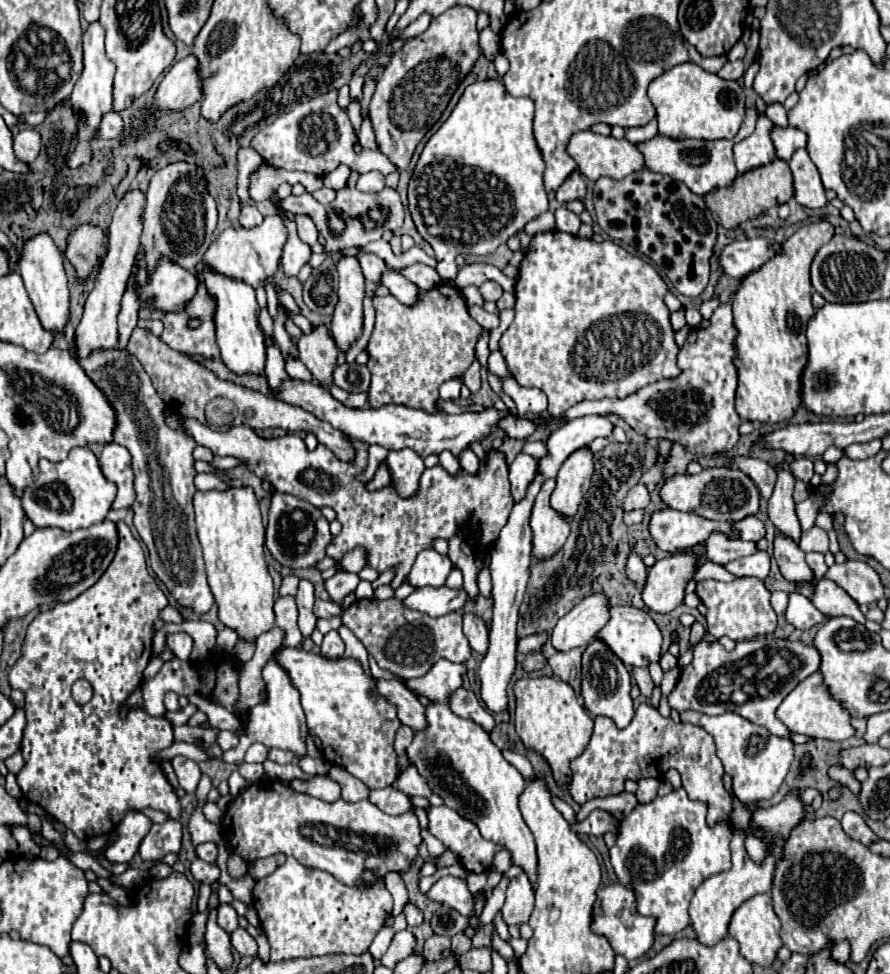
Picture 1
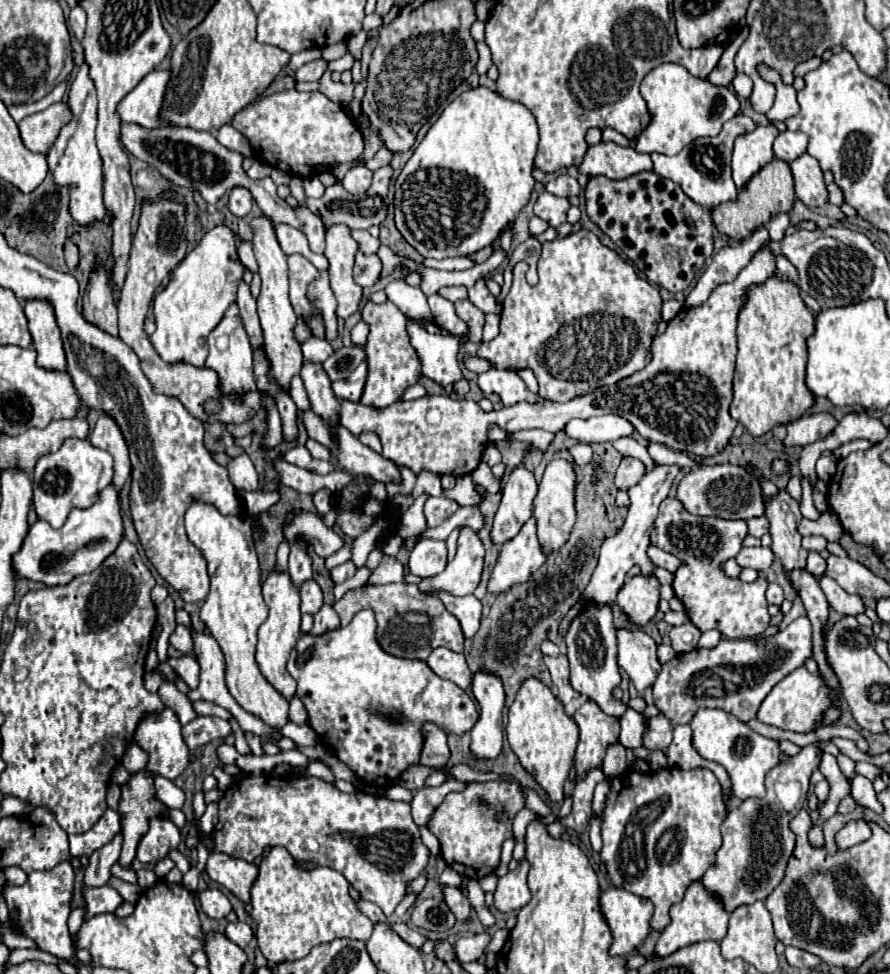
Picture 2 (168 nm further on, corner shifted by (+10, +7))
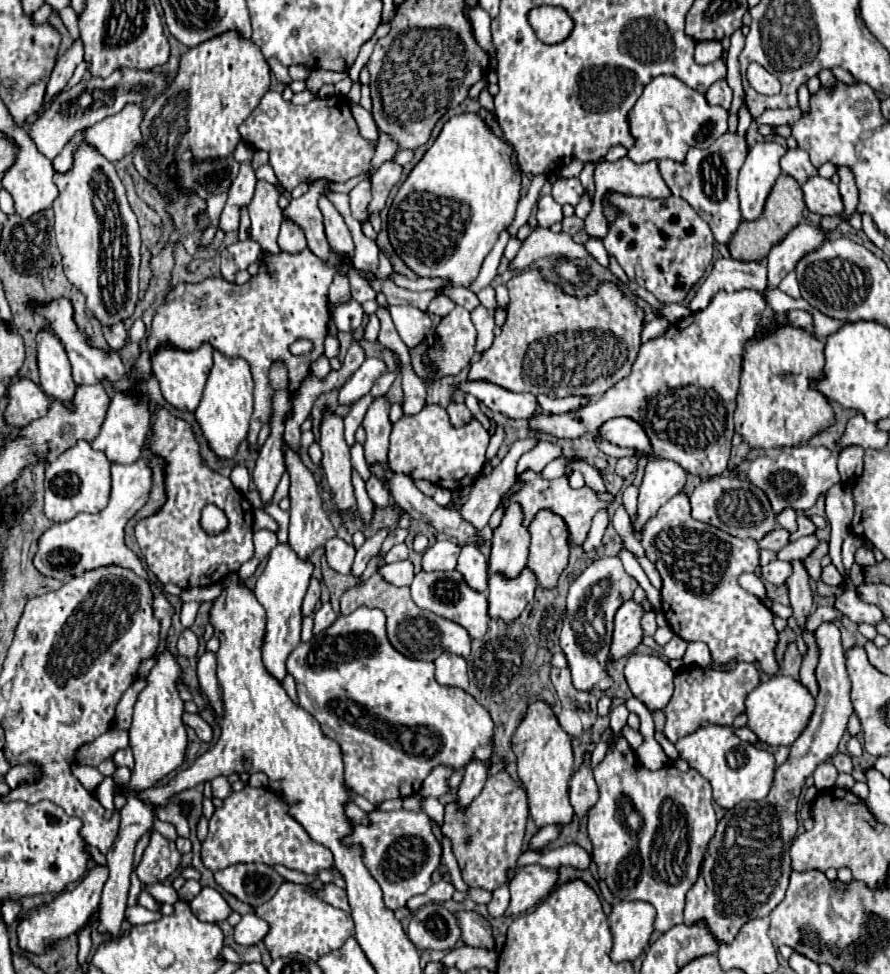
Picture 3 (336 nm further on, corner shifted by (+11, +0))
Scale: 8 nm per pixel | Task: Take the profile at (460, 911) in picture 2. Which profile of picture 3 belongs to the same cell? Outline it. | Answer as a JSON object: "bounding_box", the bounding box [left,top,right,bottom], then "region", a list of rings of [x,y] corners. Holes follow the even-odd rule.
{"bounding_box":[458,911,494,949],"region":[[[462,911],[458,915],[458,923],[462,929],[462,941],[470,947],[484,947],[484,949],[494,949],[494,935],[488,919],[484,919],[478,913],[472,911]]]}

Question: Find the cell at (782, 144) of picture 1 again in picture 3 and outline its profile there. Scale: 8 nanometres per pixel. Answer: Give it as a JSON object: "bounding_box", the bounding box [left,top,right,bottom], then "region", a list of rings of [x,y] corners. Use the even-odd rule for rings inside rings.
{"bounding_box":[780,149,818,185],"region":[[[788,149],[788,153],[782,157],[780,161],[782,171],[790,177],[794,177],[800,185],[806,183],[810,177],[818,175],[818,169],[812,167],[810,157],[804,149]]]}

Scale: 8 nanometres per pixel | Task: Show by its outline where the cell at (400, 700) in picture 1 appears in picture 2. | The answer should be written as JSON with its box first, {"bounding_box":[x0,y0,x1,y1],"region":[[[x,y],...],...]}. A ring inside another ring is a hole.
{"bounding_box":[421,722,449,766],"region":[[[425,722],[421,732],[423,732],[421,764],[425,764],[425,766],[443,766],[443,764],[447,764],[449,748],[447,748],[445,732],[433,722]]]}

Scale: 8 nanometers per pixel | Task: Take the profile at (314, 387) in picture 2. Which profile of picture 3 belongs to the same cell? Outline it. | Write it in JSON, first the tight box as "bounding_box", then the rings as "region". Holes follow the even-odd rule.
{"bounding_box":[320,413,356,513],"region":[[[326,413],[320,425],[320,447],[322,447],[322,471],[332,491],[334,507],[340,513],[348,513],[356,505],[352,487],[352,465],[350,449],[344,441],[344,423],[334,413]]]}

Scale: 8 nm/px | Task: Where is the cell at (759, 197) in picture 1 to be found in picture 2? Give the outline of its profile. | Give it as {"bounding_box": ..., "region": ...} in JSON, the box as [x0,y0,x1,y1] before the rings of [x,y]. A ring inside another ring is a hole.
{"bounding_box":[711,158,795,240],"region":[[[773,158],[757,174],[753,174],[753,178],[739,190],[735,200],[715,206],[711,210],[711,218],[713,218],[715,228],[721,234],[727,234],[729,238],[739,240],[739,238],[747,238],[749,232],[753,232],[753,228],[757,228],[759,224],[769,222],[771,216],[791,210],[793,200],[795,200],[795,192],[793,192],[793,176],[791,176],[789,164]]]}

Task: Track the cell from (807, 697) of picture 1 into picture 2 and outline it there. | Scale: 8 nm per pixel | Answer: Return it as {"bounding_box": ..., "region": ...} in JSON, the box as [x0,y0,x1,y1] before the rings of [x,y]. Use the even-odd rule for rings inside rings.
{"bounding_box":[757,666,833,732],"region":[[[805,666],[793,670],[789,676],[785,676],[785,680],[781,680],[763,700],[759,712],[757,712],[757,720],[761,720],[763,724],[769,726],[777,726],[783,730],[791,730],[791,732],[813,732],[815,728],[821,726],[821,720],[825,716],[825,712],[833,706],[831,704],[831,690],[825,684],[825,680],[817,674],[807,672]]]}

